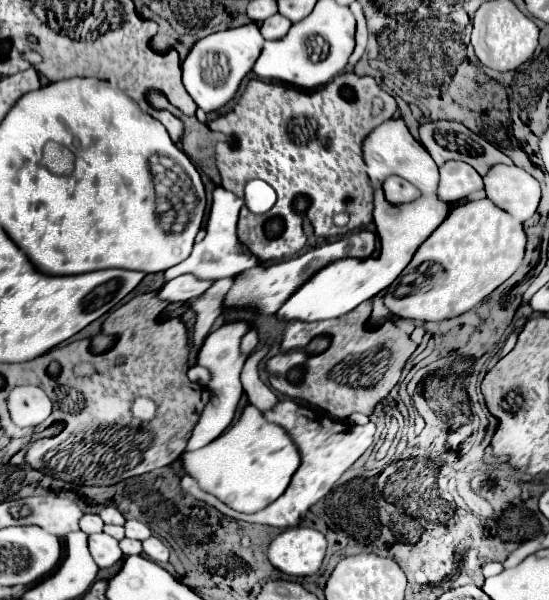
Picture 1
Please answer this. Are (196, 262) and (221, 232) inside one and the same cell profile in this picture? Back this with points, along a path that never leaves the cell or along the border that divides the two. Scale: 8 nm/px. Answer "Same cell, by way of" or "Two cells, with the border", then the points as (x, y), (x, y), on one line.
Same cell, by way of (204, 244)

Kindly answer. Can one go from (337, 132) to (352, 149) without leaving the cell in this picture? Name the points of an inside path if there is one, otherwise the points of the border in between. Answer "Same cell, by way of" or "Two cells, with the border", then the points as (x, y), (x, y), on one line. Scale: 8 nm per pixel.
Same cell, by way of (348, 139)

